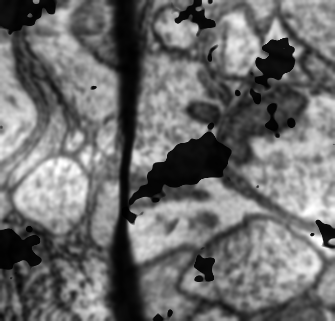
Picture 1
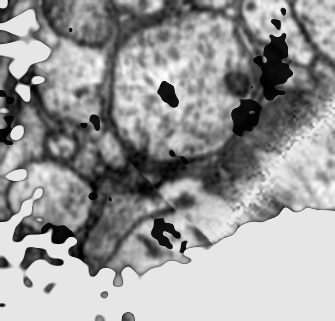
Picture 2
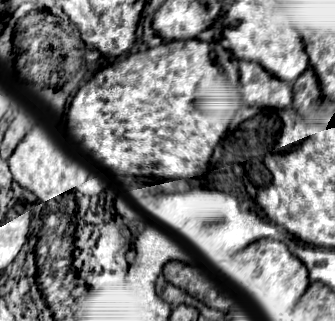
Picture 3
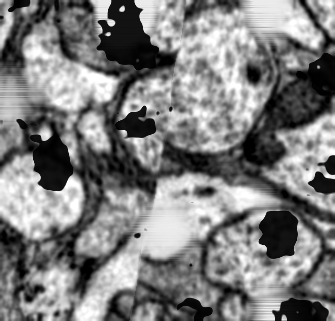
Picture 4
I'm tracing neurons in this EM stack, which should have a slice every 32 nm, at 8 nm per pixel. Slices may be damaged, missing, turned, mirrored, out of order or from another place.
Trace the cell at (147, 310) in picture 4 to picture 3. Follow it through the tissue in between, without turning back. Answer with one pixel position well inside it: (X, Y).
(183, 320)

